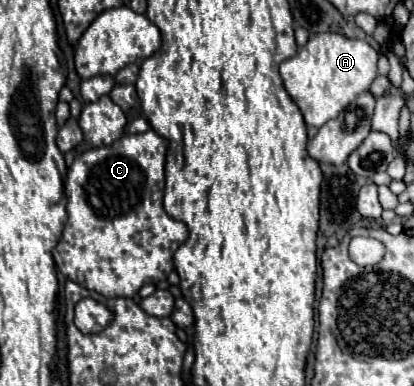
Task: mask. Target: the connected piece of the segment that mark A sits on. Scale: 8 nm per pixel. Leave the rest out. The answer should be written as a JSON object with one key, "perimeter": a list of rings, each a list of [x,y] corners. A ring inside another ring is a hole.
{"perimeter":[[[317,33],[295,57],[281,63],[279,73],[287,93],[301,109],[305,123],[321,127],[371,87],[377,77],[377,57],[377,51],[367,41],[349,39],[339,33]]]}

